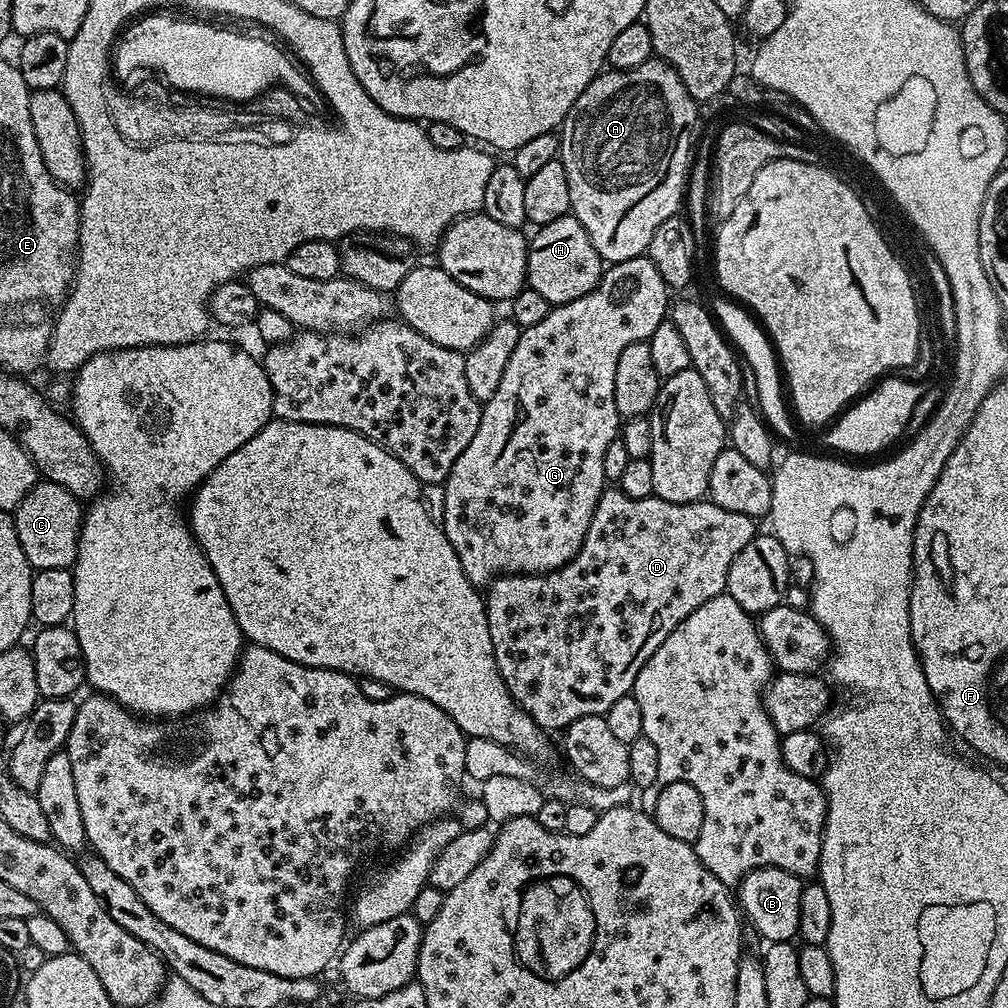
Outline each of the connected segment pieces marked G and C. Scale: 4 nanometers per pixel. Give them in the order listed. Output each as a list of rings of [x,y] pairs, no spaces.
[[[647,255],[635,256],[626,262],[605,267],[598,286],[590,290],[582,298],[574,298],[574,302],[566,302],[553,307],[542,322],[523,329],[518,338],[518,346],[514,346],[514,354],[510,354],[510,362],[502,373],[502,382],[498,382],[498,390],[494,390],[494,398],[483,401],[480,409],[478,430],[474,430],[474,438],[470,438],[470,446],[458,454],[458,462],[450,470],[447,480],[442,485],[444,491],[444,520],[442,527],[450,546],[454,546],[454,554],[458,554],[458,562],[462,562],[462,570],[466,578],[477,586],[487,586],[497,576],[509,574],[539,574],[553,572],[578,554],[582,542],[586,538],[586,530],[590,530],[590,518],[594,518],[594,510],[598,506],[600,496],[606,491],[606,481],[602,470],[602,457],[606,455],[606,446],[618,439],[622,427],[622,417],[614,402],[614,374],[618,371],[618,357],[626,346],[639,340],[648,341],[658,330],[658,326],[670,312],[670,289],[667,282],[658,274],[658,266]]]
[[[46,479],[37,482],[14,509],[18,542],[22,542],[22,554],[26,554],[28,565],[34,570],[71,568],[76,563],[80,524],[84,521],[84,514],[81,501],[70,494],[70,490]]]

